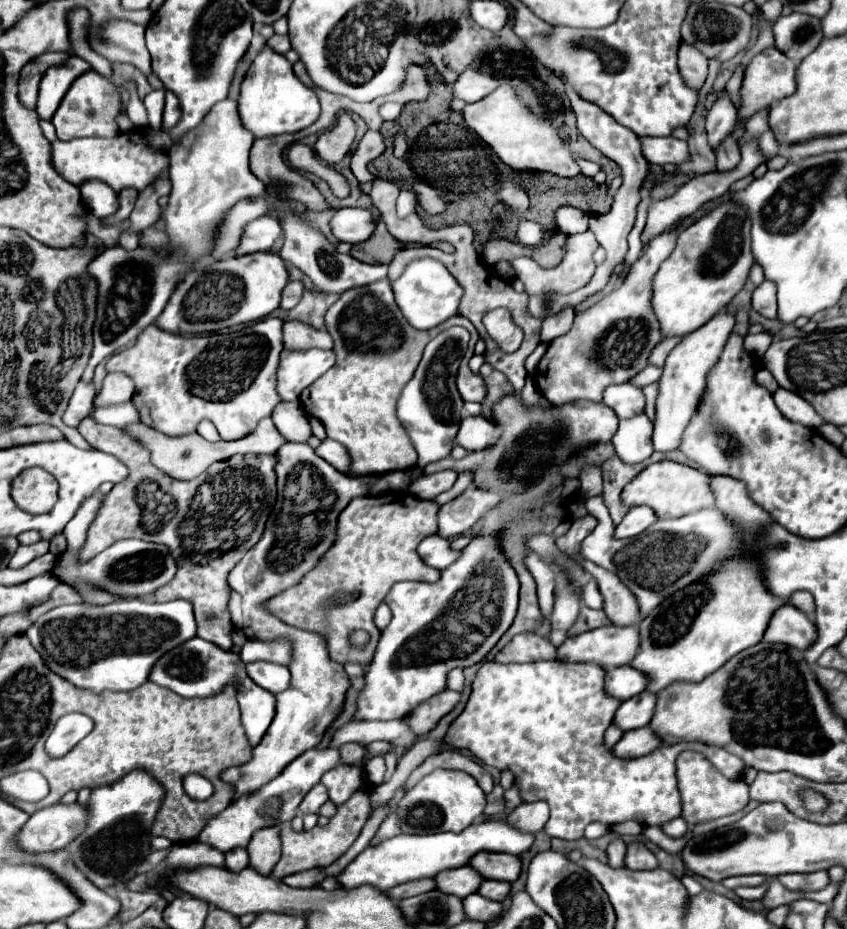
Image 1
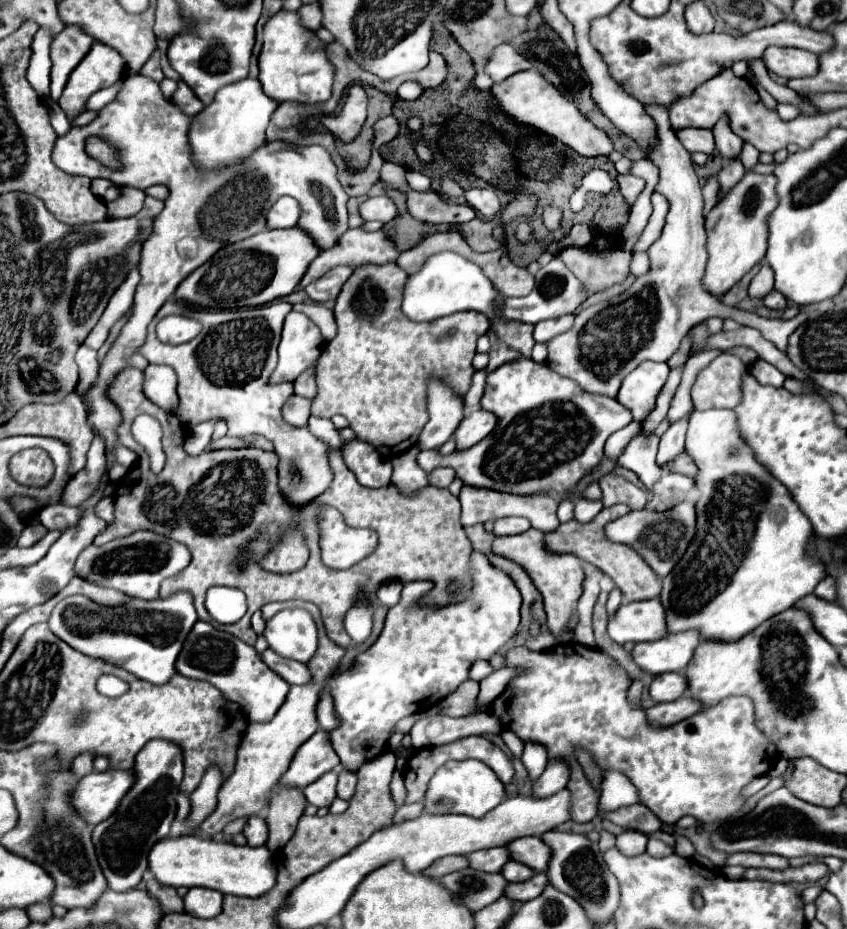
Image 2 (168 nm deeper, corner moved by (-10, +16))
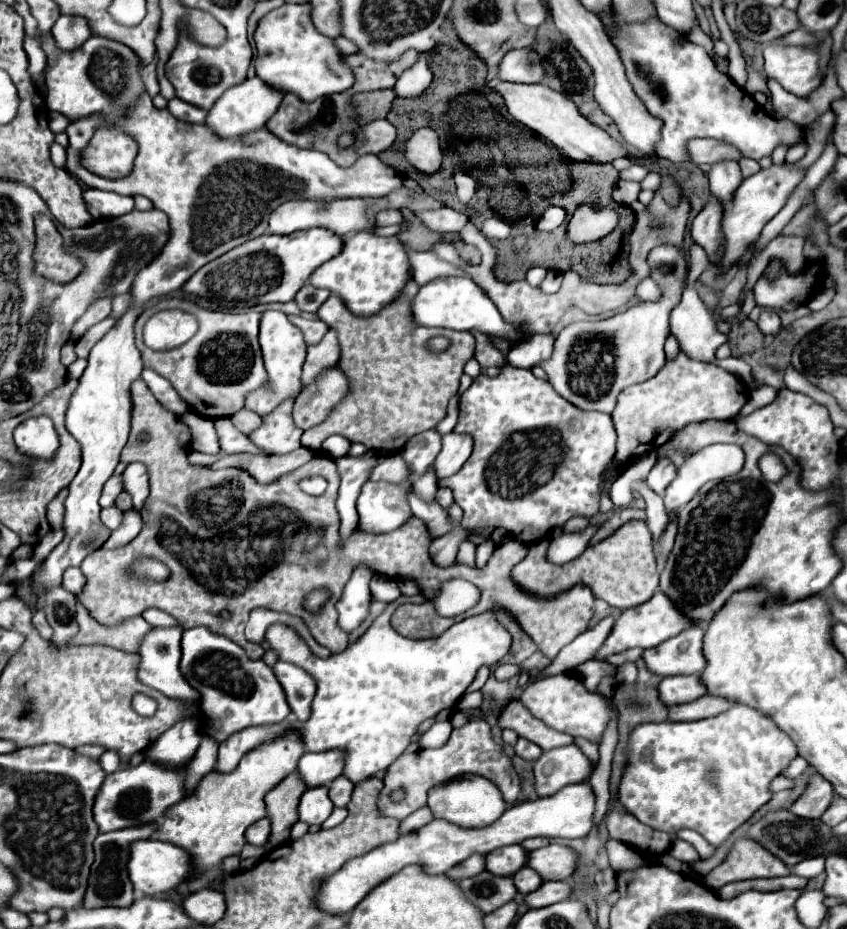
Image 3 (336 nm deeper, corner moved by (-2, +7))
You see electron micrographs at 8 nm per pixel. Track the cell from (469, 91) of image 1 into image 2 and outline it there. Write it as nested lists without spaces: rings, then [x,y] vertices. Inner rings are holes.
[[[502,44],[500,48],[496,48],[496,52],[492,52],[486,72],[494,78],[494,82],[500,82],[516,72],[524,72],[530,68],[532,68],[530,58],[520,54],[512,44]]]

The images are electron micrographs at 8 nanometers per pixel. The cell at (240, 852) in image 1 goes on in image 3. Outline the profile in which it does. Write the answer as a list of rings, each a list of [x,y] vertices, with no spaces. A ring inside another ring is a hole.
[[[264,817],[264,819],[256,821],[254,825],[250,825],[244,835],[246,835],[246,841],[250,845],[262,847],[268,841],[268,835],[270,835],[270,821],[268,821],[268,817]]]

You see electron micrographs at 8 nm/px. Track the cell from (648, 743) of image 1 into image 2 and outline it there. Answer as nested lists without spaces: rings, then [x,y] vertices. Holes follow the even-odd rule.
[[[678,698],[674,702],[660,702],[652,706],[648,712],[648,720],[654,726],[672,726],[684,718],[690,718],[692,714],[700,712],[702,704],[692,698]]]

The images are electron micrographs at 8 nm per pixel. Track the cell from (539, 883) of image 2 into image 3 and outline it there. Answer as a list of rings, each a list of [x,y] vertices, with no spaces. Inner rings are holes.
[[[544,881],[540,889],[528,893],[524,897],[528,907],[548,907],[552,903],[564,901],[570,895],[572,887],[566,881]]]

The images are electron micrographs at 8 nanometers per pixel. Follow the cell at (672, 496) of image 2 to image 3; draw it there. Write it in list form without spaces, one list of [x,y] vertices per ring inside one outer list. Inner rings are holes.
[[[716,443],[716,445],[704,447],[702,451],[698,451],[696,455],[692,455],[690,459],[684,461],[684,465],[678,469],[676,479],[672,481],[672,485],[668,485],[668,491],[664,491],[664,505],[666,505],[668,513],[684,507],[706,481],[736,475],[742,469],[742,465],[744,465],[744,451],[740,447],[736,447],[736,445]]]

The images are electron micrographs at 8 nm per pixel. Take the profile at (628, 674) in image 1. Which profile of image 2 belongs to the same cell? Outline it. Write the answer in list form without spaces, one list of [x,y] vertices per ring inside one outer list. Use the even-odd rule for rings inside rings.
[[[698,630],[666,634],[660,640],[638,642],[632,650],[632,656],[634,662],[650,674],[684,672],[694,656],[698,642],[700,642]]]

